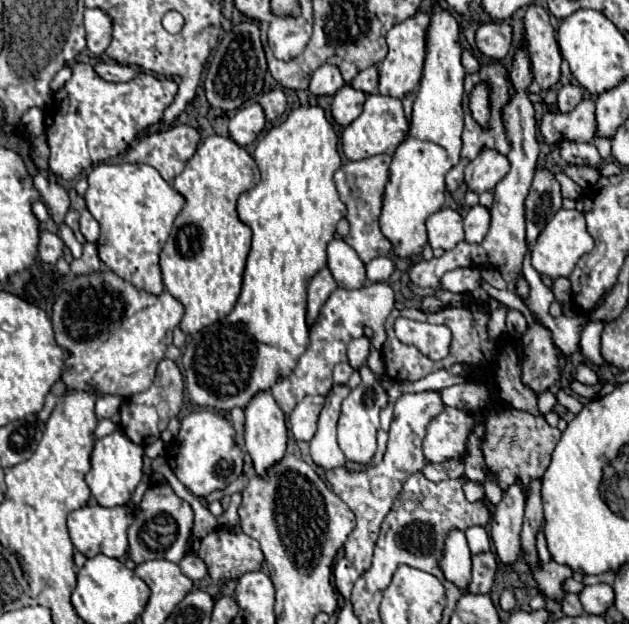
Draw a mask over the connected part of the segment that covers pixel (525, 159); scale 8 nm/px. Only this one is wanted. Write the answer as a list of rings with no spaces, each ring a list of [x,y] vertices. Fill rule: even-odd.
[[[524,47],[516,53],[514,59],[514,67],[510,71],[510,83],[516,87],[516,93],[512,95],[512,103],[508,103],[508,107],[504,107],[504,119],[506,119],[506,127],[508,127],[508,137],[512,139],[512,151],[508,153],[510,159],[510,173],[500,179],[500,183],[494,189],[494,203],[490,207],[492,213],[492,223],[490,223],[490,231],[484,237],[482,243],[458,243],[454,249],[446,251],[442,257],[432,257],[430,261],[420,259],[414,261],[410,265],[410,279],[420,285],[420,287],[438,287],[440,279],[444,273],[454,271],[458,267],[476,267],[476,269],[498,269],[506,281],[506,289],[510,293],[516,291],[516,283],[520,281],[522,275],[522,261],[528,253],[528,243],[526,243],[526,219],[524,219],[524,201],[526,195],[530,191],[532,185],[532,177],[536,171],[536,161],[538,161],[538,153],[540,147],[536,143],[536,121],[534,121],[534,107],[526,95],[526,87],[532,81],[532,71],[530,71],[530,63],[528,63],[528,53],[524,51]]]

